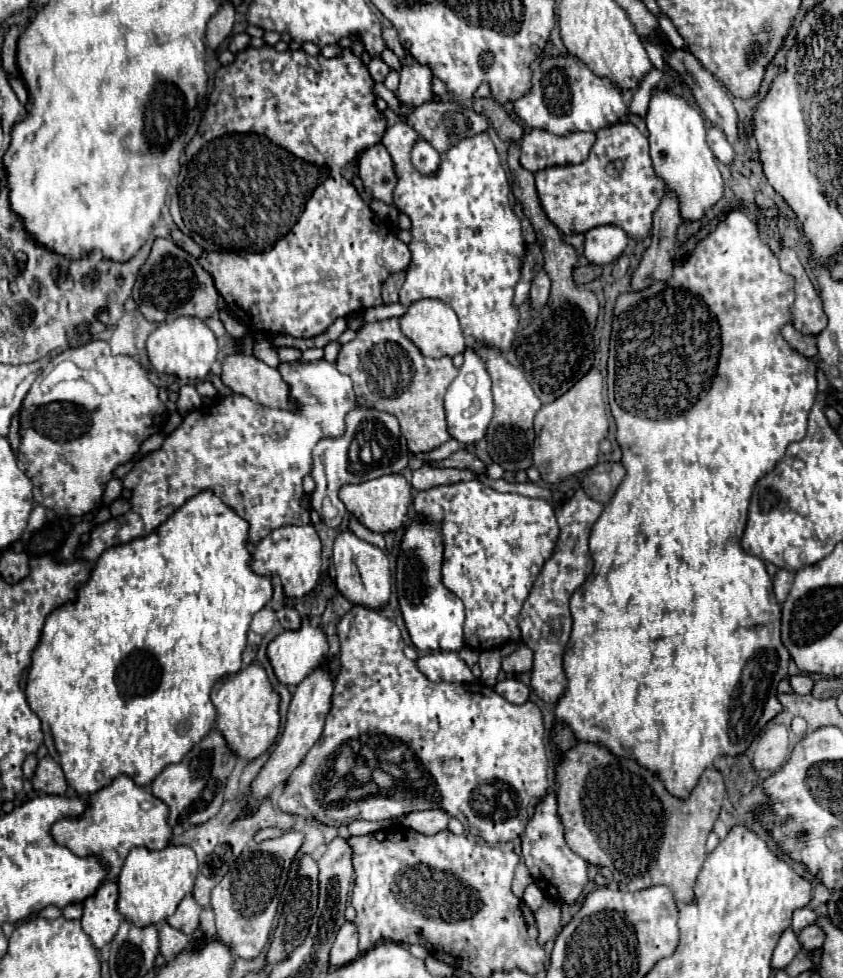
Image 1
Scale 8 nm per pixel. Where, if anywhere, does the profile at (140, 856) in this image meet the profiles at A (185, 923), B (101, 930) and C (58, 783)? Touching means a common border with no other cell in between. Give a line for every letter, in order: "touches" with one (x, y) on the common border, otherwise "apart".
A: touches (177, 906)
B: touches (117, 900)
C: apart

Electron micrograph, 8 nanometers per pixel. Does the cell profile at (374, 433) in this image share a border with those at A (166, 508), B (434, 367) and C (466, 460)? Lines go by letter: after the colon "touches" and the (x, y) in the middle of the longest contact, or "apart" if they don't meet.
A: touches (329, 435)
B: touches (393, 416)
C: apart

